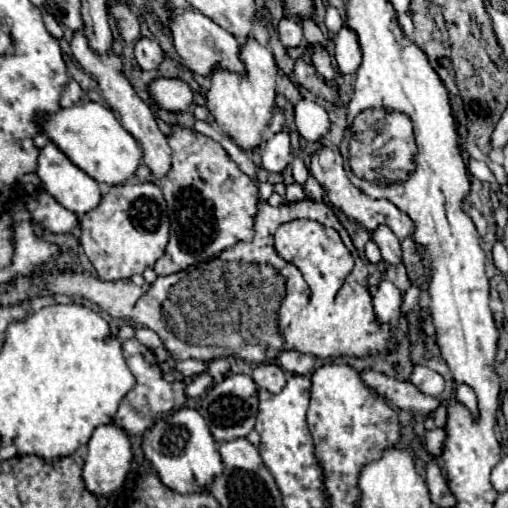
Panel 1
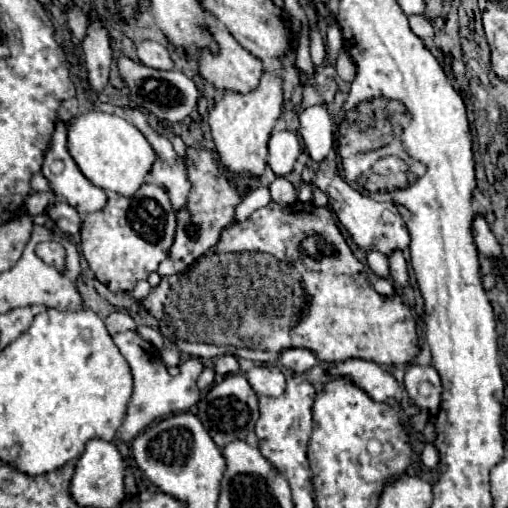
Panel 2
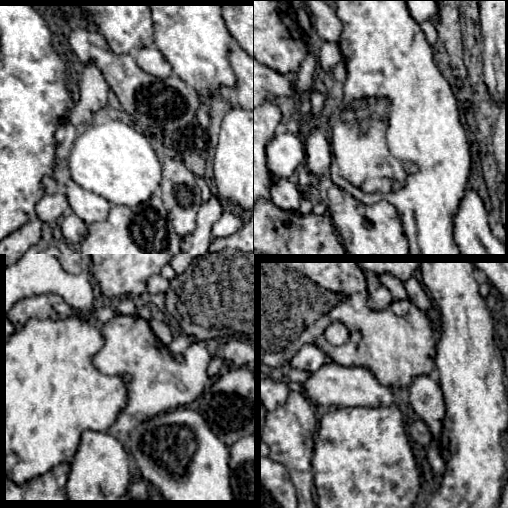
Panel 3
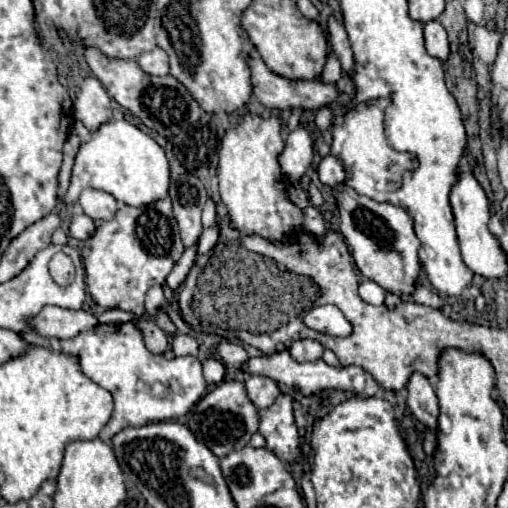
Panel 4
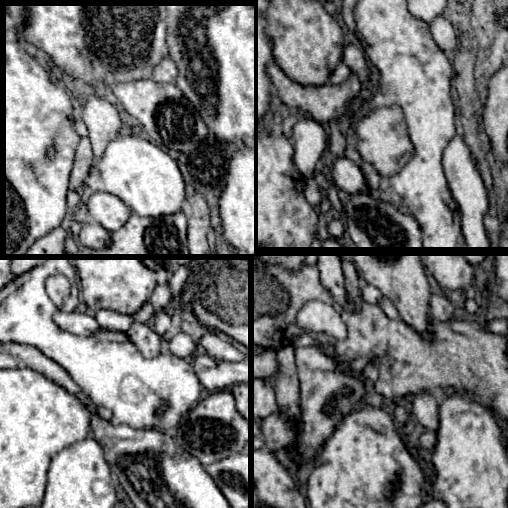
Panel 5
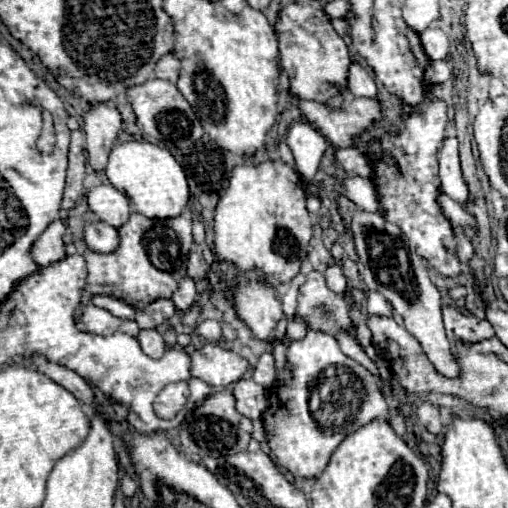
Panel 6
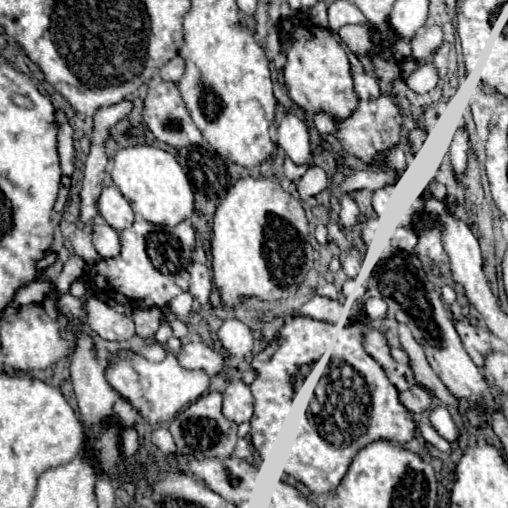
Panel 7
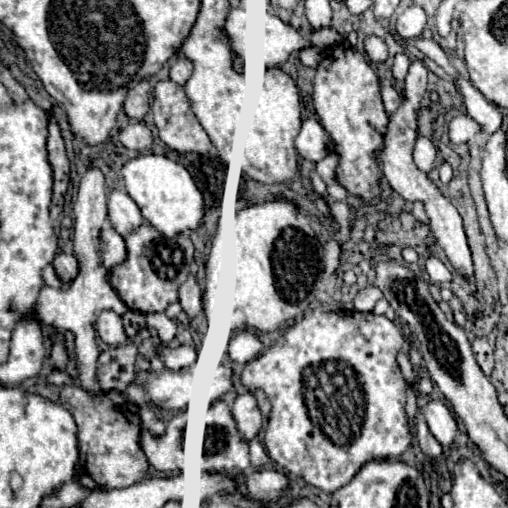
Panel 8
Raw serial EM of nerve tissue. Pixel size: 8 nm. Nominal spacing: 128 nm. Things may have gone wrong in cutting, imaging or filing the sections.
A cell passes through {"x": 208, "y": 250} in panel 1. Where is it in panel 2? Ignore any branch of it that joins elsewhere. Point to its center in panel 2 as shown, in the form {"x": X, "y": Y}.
{"x": 211, "y": 207}

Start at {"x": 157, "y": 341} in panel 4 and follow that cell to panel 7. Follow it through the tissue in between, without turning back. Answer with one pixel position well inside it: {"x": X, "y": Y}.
{"x": 154, "y": 353}

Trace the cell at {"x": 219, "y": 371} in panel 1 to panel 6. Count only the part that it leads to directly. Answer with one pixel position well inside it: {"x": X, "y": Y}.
{"x": 210, "y": 330}

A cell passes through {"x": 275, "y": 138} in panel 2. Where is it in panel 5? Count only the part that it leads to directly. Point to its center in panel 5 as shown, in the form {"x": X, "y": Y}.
{"x": 310, "y": 139}

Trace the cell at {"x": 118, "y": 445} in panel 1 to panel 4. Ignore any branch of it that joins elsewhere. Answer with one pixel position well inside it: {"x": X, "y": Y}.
{"x": 91, "y": 486}

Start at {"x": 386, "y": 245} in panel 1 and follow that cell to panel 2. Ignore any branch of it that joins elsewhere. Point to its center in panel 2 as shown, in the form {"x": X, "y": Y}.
{"x": 398, "y": 263}

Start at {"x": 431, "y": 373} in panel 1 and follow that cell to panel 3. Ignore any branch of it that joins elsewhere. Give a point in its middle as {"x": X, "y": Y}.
{"x": 427, "y": 398}

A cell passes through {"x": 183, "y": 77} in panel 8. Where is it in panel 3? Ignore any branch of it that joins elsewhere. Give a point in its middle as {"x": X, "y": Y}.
{"x": 151, "y": 60}

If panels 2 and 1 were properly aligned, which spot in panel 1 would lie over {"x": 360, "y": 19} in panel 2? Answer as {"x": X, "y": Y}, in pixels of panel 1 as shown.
{"x": 360, "y": 19}

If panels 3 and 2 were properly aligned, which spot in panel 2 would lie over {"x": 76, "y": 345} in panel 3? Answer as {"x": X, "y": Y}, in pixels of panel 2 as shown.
{"x": 71, "y": 354}

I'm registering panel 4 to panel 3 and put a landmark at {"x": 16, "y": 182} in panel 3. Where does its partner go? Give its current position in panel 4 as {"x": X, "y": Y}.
{"x": 18, "y": 177}

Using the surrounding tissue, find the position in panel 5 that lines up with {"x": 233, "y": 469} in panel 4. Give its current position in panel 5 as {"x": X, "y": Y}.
{"x": 226, "y": 475}

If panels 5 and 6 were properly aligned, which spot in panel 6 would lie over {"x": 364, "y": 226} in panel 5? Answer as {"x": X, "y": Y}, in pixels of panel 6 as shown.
{"x": 360, "y": 233}

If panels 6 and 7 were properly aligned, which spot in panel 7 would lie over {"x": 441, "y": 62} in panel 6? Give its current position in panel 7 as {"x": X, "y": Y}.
{"x": 437, "y": 60}

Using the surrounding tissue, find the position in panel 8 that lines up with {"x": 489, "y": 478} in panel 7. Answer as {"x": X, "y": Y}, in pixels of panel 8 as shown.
{"x": 481, "y": 472}

